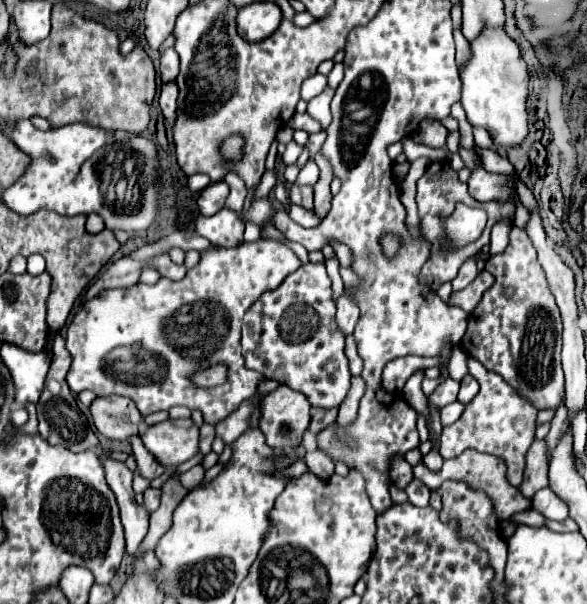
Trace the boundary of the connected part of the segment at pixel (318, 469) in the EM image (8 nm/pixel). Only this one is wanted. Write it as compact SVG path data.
M321 450L315 452L307 452L305 454L305 462L307 468L321 480L329 480L335 474L335 464L331 462L331 458L327 454L323 454Z

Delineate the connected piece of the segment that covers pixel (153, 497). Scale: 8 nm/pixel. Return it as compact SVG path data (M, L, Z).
M147 488L147 490L145 490L143 506L145 506L145 510L147 510L149 514L157 510L157 506L159 506L159 496L161 496L161 490L153 490L153 488Z

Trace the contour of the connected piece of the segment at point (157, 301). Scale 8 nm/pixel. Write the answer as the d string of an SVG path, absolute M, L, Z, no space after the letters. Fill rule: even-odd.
M259 240L237 248L211 246L201 252L199 264L179 282L161 278L155 286L135 284L101 292L83 304L67 330L67 350L73 356L67 382L71 392L79 394L83 390L93 390L97 396L127 396L137 404L143 416L173 406L187 406L189 410L203 412L207 424L225 420L243 400L259 396L257 386L265 378L259 372L245 368L241 356L243 314L263 292L275 290L299 266L301 262L295 252L273 240ZM215 364L227 366L227 380L221 386L215 386L215 392L205 392L205 388L199 388L189 380L201 368L211 368Z

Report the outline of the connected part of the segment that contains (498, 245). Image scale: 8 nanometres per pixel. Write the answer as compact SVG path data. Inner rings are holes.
M503 220L501 224L495 224L491 230L491 244L489 244L489 256L495 256L499 252L503 252L509 244L509 230L511 230L513 222Z

